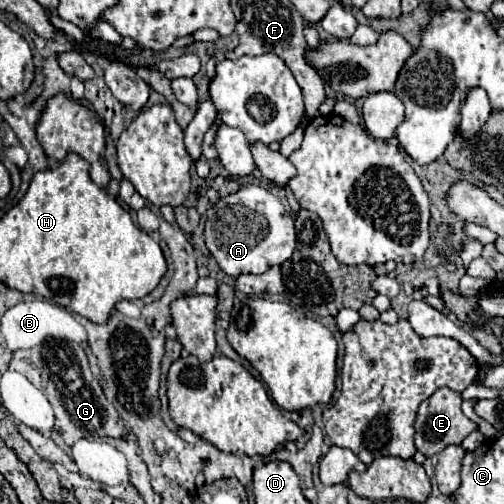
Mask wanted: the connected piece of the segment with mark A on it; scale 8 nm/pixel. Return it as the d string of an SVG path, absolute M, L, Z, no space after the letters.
M248 185L228 197L222 197L218 203L214 203L206 211L204 241L206 241L210 255L222 267L222 271L226 271L232 277L238 277L242 273L264 273L274 265L282 265L294 253L296 229L294 229L292 215L284 209L284 205L272 193L268 193L260 185Z

